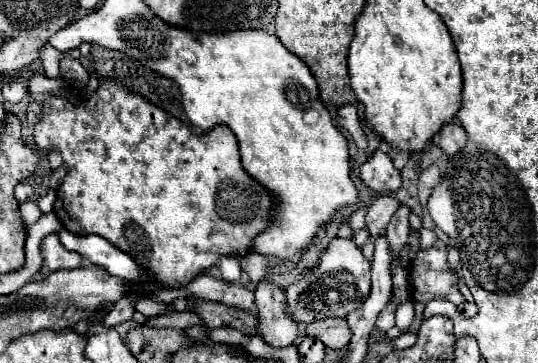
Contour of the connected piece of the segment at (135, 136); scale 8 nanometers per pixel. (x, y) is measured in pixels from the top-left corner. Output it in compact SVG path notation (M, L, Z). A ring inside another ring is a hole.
M104 80L90 98L80 94L76 106L60 96L50 96L34 128L34 138L40 150L58 148L70 168L54 204L62 226L78 236L96 234L106 238L130 254L160 288L182 288L190 284L222 256L246 256L256 234L270 226L274 198L260 184L252 182L242 168L236 136L226 126L218 126L206 136L192 136L190 128L180 124L178 118L156 108L142 96L128 92L116 80Z

